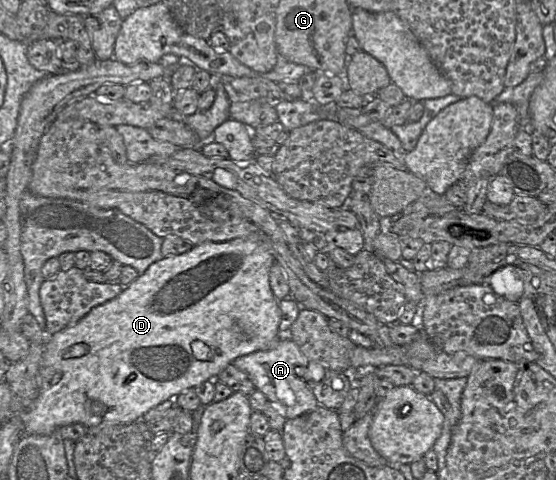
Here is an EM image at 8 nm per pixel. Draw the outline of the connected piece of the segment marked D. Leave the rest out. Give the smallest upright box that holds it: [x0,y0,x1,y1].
[17,238,283,435]

